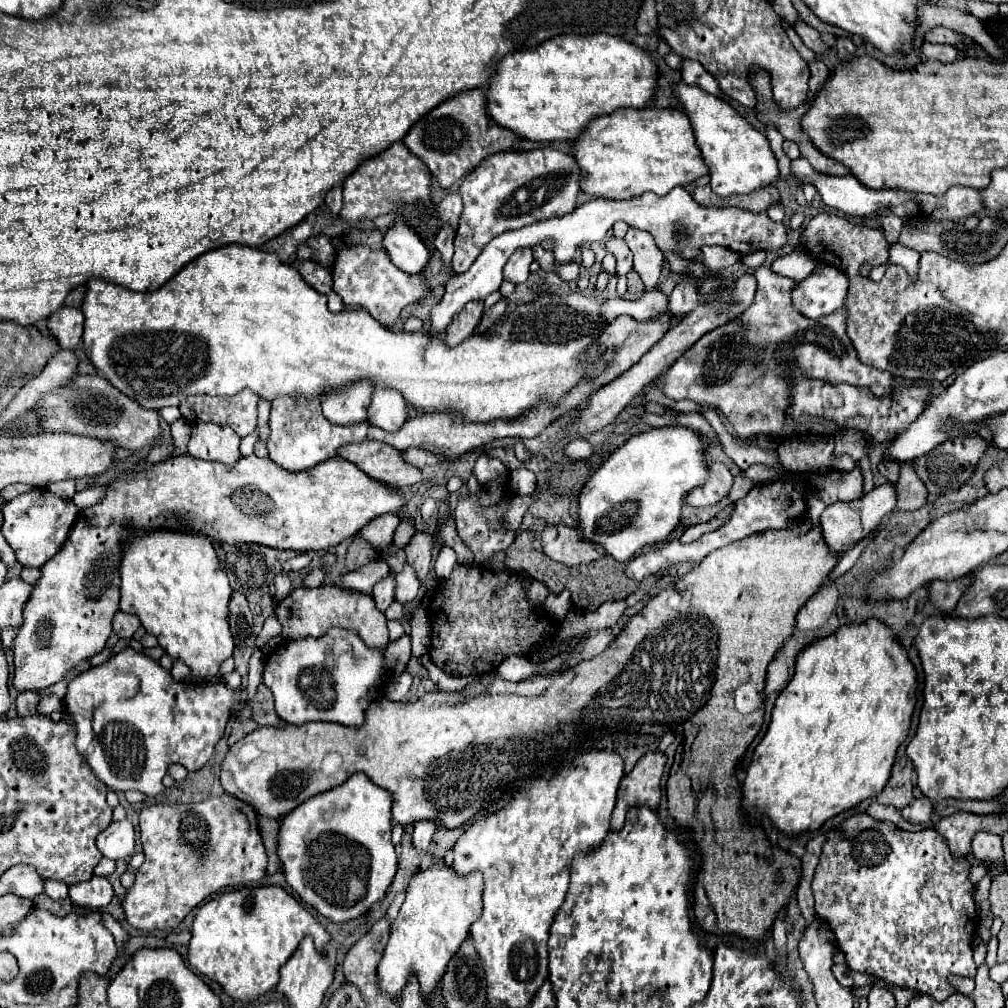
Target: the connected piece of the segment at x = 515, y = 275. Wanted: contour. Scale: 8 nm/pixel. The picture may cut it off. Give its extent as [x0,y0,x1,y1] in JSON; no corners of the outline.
[503,248,533,284]

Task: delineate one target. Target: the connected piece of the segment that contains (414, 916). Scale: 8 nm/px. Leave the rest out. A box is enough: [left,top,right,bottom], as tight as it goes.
[379,860,481,996]

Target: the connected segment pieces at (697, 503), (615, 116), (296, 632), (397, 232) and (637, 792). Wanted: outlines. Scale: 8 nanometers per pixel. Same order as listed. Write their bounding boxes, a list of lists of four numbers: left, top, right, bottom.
[[685,462,733,508],[573,108,709,198],[275,584,389,648],[383,224,429,274],[611,752,667,830]]

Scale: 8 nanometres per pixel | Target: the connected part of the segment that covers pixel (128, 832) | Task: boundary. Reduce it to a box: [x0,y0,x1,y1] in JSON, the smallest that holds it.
[97,820,135,860]

